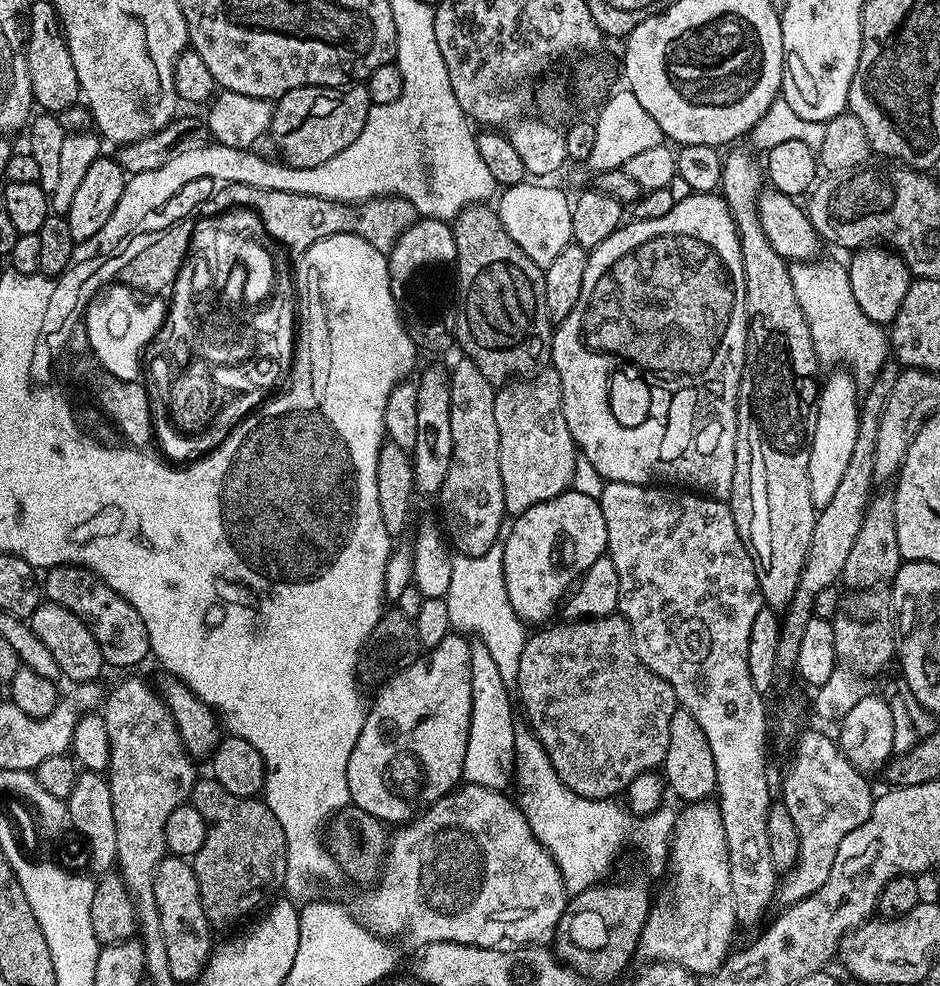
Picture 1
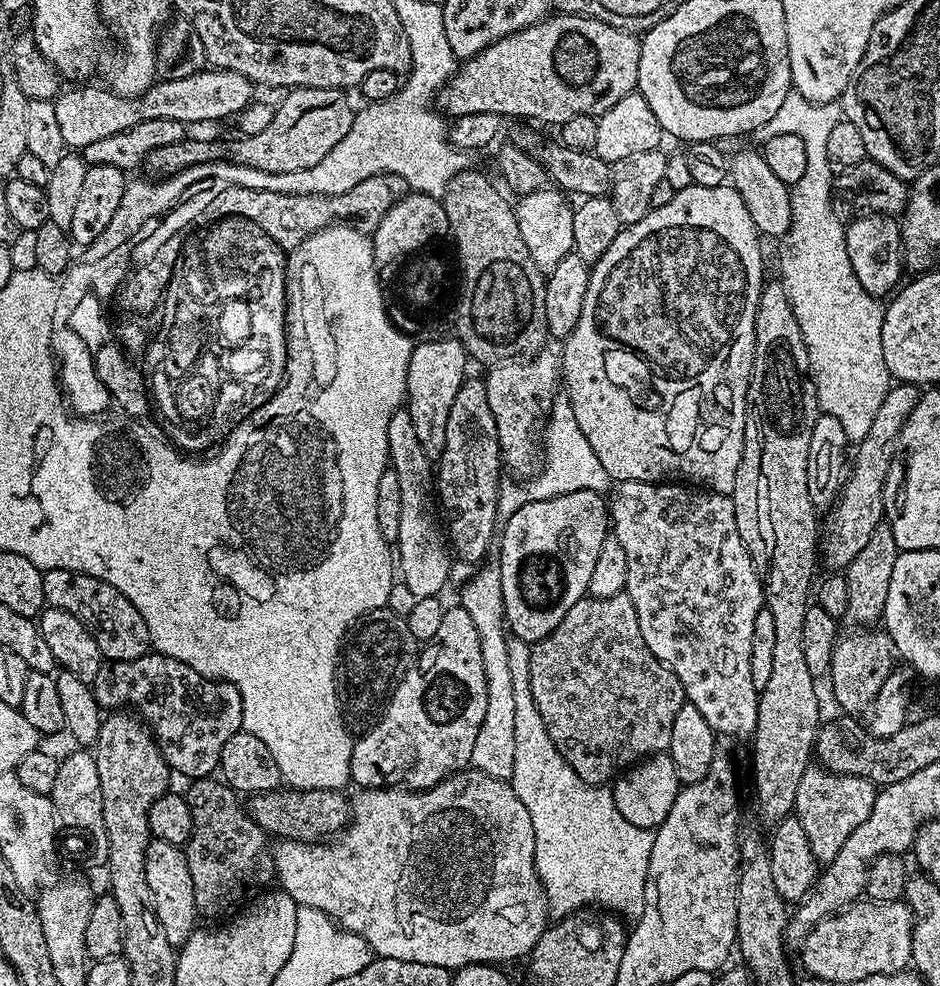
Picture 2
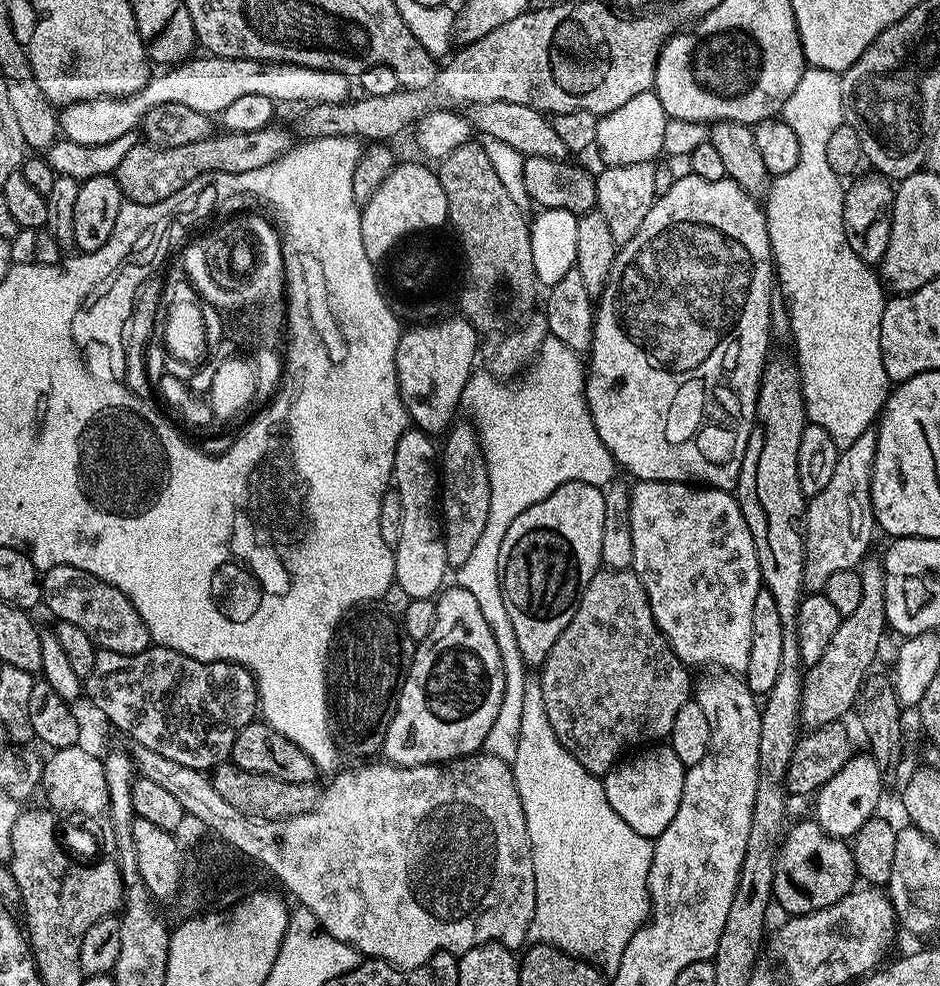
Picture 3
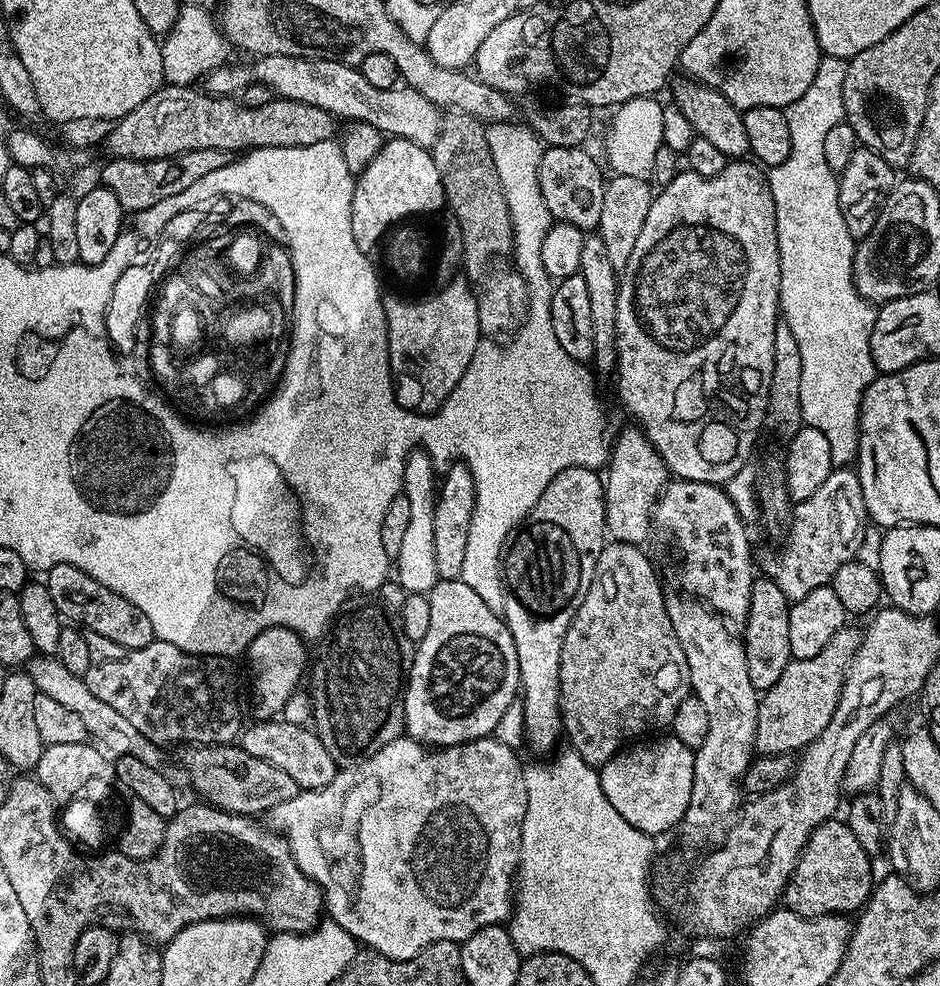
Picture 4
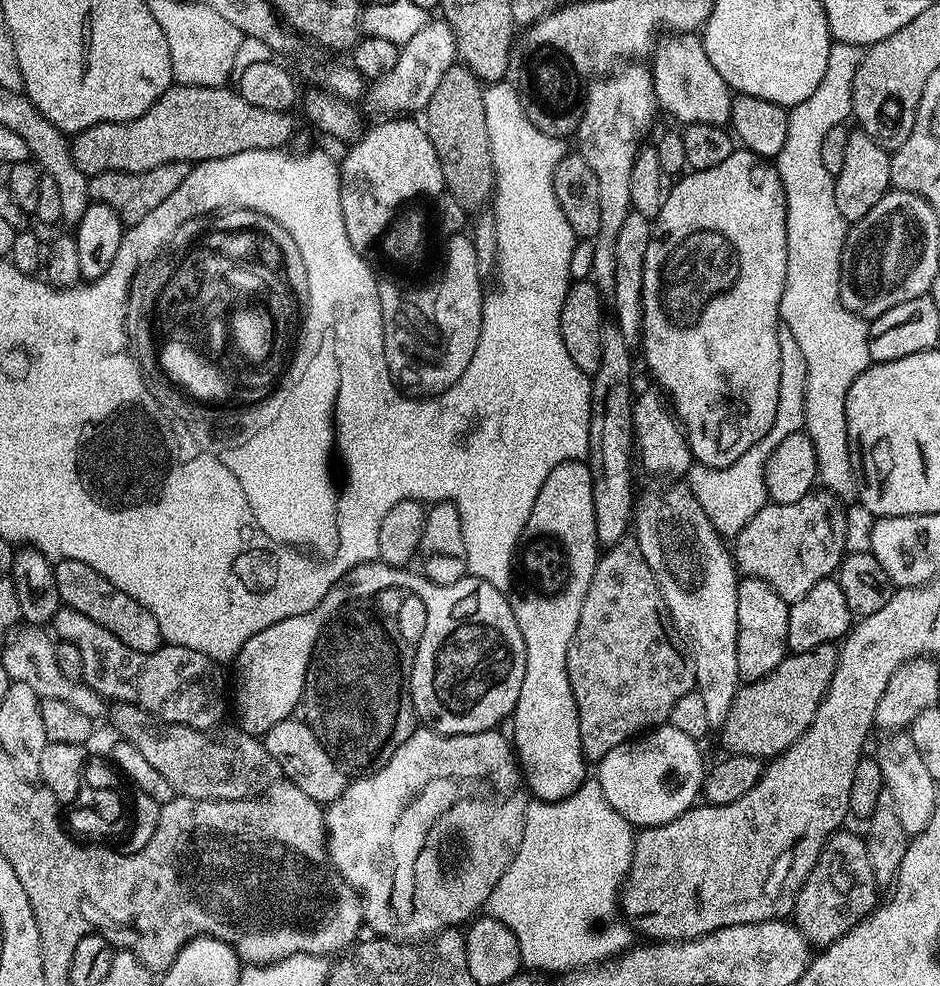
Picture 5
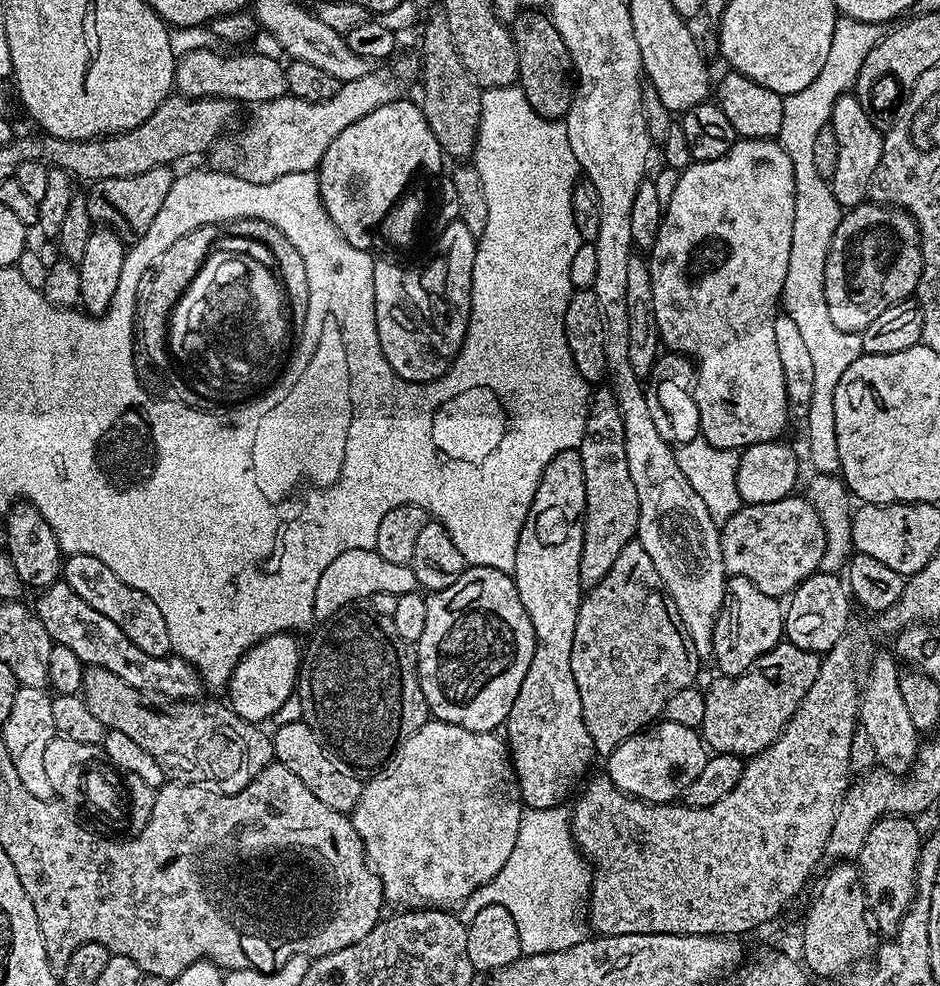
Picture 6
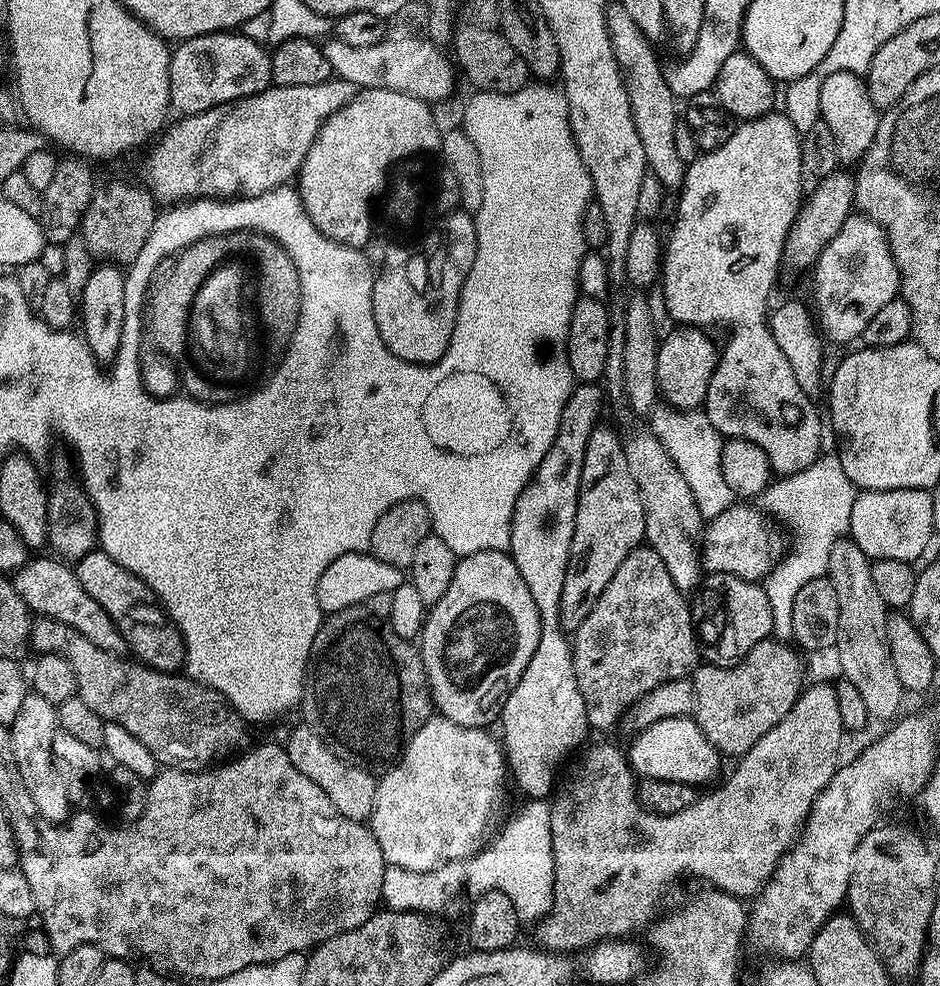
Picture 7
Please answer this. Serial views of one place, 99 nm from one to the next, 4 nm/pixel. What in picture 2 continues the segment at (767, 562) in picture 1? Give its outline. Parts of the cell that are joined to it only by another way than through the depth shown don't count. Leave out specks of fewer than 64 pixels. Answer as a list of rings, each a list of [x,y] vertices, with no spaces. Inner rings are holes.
[[[779,282],[765,283],[758,298],[758,314],[754,318],[754,362],[750,370],[750,386],[746,390],[746,430],[744,431],[744,445],[742,446],[742,462],[738,462],[738,474],[734,478],[734,490],[730,493],[734,506],[734,518],[738,522],[738,534],[746,546],[746,550],[752,555],[752,561],[760,575],[760,585],[764,588],[764,607],[770,610],[774,617],[774,658],[772,659],[770,679],[766,686],[759,689],[758,695],[758,722],[752,732],[752,780],[756,783],[756,808],[760,811],[762,819],[768,826],[775,826],[785,816],[793,815],[798,798],[798,782],[802,782],[802,774],[813,763],[816,735],[820,733],[822,719],[820,720],[820,700],[816,697],[817,677],[810,674],[810,665],[806,662],[806,610],[810,606],[810,597],[814,592],[814,580],[812,575],[816,572],[816,560],[818,564],[818,520],[816,524],[817,505],[810,498],[810,486],[808,485],[808,459],[810,458],[810,434],[814,430],[814,422],[820,415],[820,403],[816,397],[816,384],[812,380],[812,371],[808,365],[808,347],[802,338],[802,330],[798,326],[798,318],[794,318],[794,310],[786,298],[786,290]]]

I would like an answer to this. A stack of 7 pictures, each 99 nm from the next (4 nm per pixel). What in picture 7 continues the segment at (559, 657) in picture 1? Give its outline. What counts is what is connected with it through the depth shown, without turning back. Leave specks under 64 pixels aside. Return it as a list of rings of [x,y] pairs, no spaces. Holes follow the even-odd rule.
[[[641,546],[628,555],[602,590],[594,610],[582,621],[582,626],[571,637],[574,678],[586,706],[588,727],[593,733],[608,732],[646,694],[666,682],[691,677],[698,667],[702,652],[692,618],[692,609],[685,593],[674,586],[666,562],[658,558],[651,546]]]

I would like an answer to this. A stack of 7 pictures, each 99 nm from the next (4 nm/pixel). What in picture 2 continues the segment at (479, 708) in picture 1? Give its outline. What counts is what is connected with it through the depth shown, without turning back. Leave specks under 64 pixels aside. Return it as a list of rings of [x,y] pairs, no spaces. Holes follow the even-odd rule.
[[[489,559],[459,590],[459,607],[470,614],[481,639],[482,668],[486,678],[486,718],[482,718],[478,739],[474,742],[471,767],[482,774],[490,774],[490,778],[511,781],[514,774],[514,677],[510,675],[510,633],[504,619],[499,559]]]

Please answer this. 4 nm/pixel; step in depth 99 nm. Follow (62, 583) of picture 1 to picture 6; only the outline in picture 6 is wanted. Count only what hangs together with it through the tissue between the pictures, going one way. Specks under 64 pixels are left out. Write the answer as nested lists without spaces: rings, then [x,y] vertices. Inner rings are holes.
[[[74,554],[68,556],[62,564],[63,583],[78,594],[78,598],[83,598],[85,602],[90,602],[94,610],[102,610],[138,650],[146,650],[146,654],[151,656],[166,656],[172,652],[170,634],[166,630],[166,618],[162,610],[158,610],[158,605],[153,602],[142,590],[134,590],[134,586],[126,586],[110,566],[105,566],[103,562],[98,562],[98,558],[90,558],[90,554]]]

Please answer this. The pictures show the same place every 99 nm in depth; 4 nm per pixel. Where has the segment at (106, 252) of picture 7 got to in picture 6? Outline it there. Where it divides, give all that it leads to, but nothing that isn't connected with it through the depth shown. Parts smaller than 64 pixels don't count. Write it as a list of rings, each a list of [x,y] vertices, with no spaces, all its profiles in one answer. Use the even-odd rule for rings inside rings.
[[[163,164],[130,178],[102,178],[91,181],[86,189],[86,210],[90,210],[90,218],[97,225],[119,234],[120,239],[125,242],[142,238],[150,222],[154,222],[162,202],[166,202],[166,194],[170,194],[174,179],[172,171],[169,165]]]

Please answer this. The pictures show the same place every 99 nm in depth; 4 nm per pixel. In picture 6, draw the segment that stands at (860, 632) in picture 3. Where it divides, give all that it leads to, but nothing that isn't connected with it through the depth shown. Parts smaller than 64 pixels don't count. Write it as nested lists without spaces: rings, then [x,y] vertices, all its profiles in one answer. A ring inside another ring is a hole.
[[[782,642],[774,646],[747,672],[720,676],[706,688],[706,715],[699,726],[702,739],[713,753],[751,758],[766,750],[780,736],[780,731],[798,710],[802,698],[818,678],[821,657],[810,650]]]

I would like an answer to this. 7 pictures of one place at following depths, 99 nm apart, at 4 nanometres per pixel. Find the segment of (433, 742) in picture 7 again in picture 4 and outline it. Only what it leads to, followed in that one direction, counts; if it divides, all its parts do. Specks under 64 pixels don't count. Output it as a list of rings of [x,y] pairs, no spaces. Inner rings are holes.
[[[402,734],[394,742],[382,746],[378,754],[356,764],[341,767],[335,778],[326,786],[302,790],[294,798],[290,798],[290,802],[282,802],[266,814],[287,840],[296,865],[324,891],[324,906],[331,923],[342,926],[342,930],[346,930],[346,934],[353,936],[365,949],[391,960],[409,960],[431,944],[447,940],[463,942],[470,938],[470,934],[486,926],[504,924],[511,917],[514,907],[514,881],[516,870],[520,866],[522,822],[526,818],[528,805],[525,765],[520,764],[516,756],[519,756],[517,749],[506,746],[495,738],[471,740],[465,744],[433,750],[421,744],[419,740]]]

